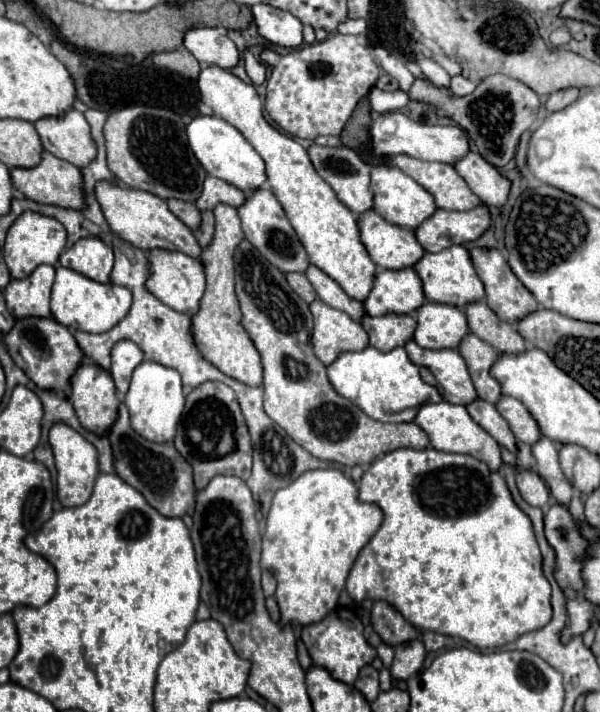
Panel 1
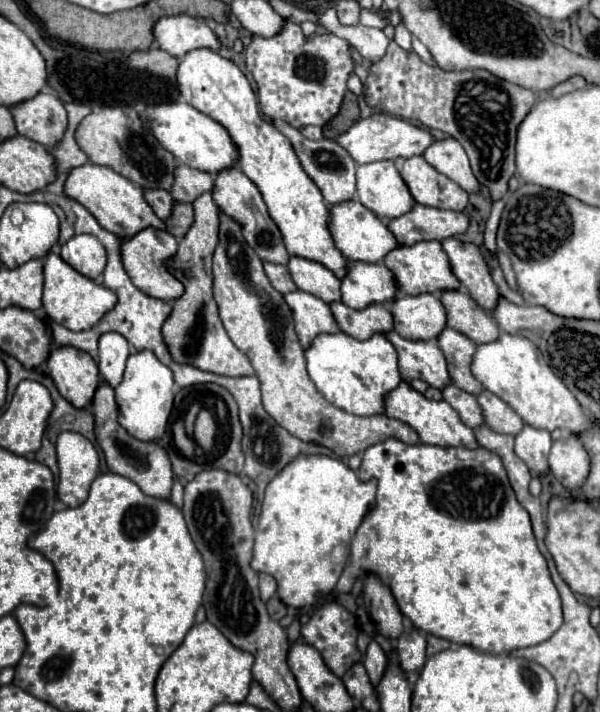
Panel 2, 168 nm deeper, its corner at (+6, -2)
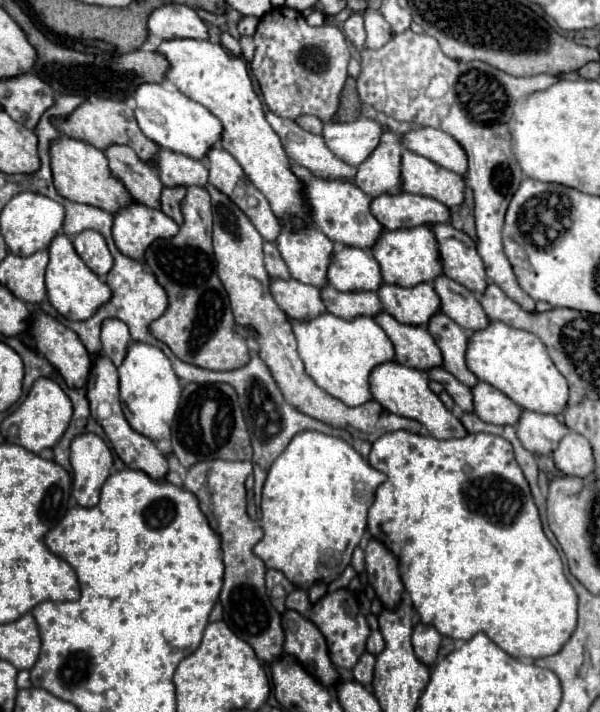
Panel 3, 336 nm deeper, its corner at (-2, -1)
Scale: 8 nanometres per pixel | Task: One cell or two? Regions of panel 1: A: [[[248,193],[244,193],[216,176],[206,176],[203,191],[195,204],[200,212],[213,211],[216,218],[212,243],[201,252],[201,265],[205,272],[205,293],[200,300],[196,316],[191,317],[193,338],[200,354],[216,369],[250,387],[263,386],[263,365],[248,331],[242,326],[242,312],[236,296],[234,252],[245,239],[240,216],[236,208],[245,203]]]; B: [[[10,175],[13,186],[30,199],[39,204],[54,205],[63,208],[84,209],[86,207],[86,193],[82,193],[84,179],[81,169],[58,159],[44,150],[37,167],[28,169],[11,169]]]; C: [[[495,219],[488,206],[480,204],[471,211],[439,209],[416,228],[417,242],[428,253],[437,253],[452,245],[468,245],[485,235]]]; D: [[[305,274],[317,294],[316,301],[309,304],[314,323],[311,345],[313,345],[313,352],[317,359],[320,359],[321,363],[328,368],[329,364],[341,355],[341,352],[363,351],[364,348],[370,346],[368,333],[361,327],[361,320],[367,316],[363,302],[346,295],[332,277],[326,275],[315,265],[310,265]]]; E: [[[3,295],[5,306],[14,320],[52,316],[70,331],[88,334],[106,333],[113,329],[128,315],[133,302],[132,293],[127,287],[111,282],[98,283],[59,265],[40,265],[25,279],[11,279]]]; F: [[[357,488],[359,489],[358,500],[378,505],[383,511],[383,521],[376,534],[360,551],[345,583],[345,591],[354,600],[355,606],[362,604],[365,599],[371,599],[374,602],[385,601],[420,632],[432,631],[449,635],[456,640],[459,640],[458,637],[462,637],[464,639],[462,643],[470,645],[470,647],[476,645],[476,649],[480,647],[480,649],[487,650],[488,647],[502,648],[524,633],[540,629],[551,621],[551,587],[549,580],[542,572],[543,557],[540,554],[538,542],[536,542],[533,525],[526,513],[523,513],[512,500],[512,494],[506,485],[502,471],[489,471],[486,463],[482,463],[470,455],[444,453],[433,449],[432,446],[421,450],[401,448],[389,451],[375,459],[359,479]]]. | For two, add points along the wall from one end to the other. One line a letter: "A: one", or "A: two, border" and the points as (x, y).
A: two, border (235, 208), (228, 204), (218, 203), (213, 210)
B: one
C: one
D: two, border (317, 298), (319, 297), (333, 308), (345, 312), (360, 323)
E: two, border (55, 267), (49, 303), (52, 315)
F: one

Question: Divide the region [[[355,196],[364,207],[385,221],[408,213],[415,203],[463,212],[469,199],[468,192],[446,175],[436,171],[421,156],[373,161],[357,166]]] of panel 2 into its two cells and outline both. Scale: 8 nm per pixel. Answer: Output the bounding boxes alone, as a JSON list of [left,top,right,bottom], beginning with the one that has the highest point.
[[394,157,468,212],[355,160,415,221]]

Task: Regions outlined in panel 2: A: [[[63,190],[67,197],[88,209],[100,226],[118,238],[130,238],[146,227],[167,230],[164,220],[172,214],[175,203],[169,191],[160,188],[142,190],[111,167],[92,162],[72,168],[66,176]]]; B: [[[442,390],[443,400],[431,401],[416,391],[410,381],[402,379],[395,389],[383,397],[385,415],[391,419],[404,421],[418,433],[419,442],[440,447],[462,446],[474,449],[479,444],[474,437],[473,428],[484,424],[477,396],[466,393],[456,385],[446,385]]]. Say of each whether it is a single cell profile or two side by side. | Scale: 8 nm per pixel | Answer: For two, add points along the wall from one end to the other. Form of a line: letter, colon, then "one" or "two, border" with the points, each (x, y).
A: two, border (143, 190), (145, 202), (163, 221)
B: two, border (443, 400), (450, 405), (465, 424), (472, 428)

